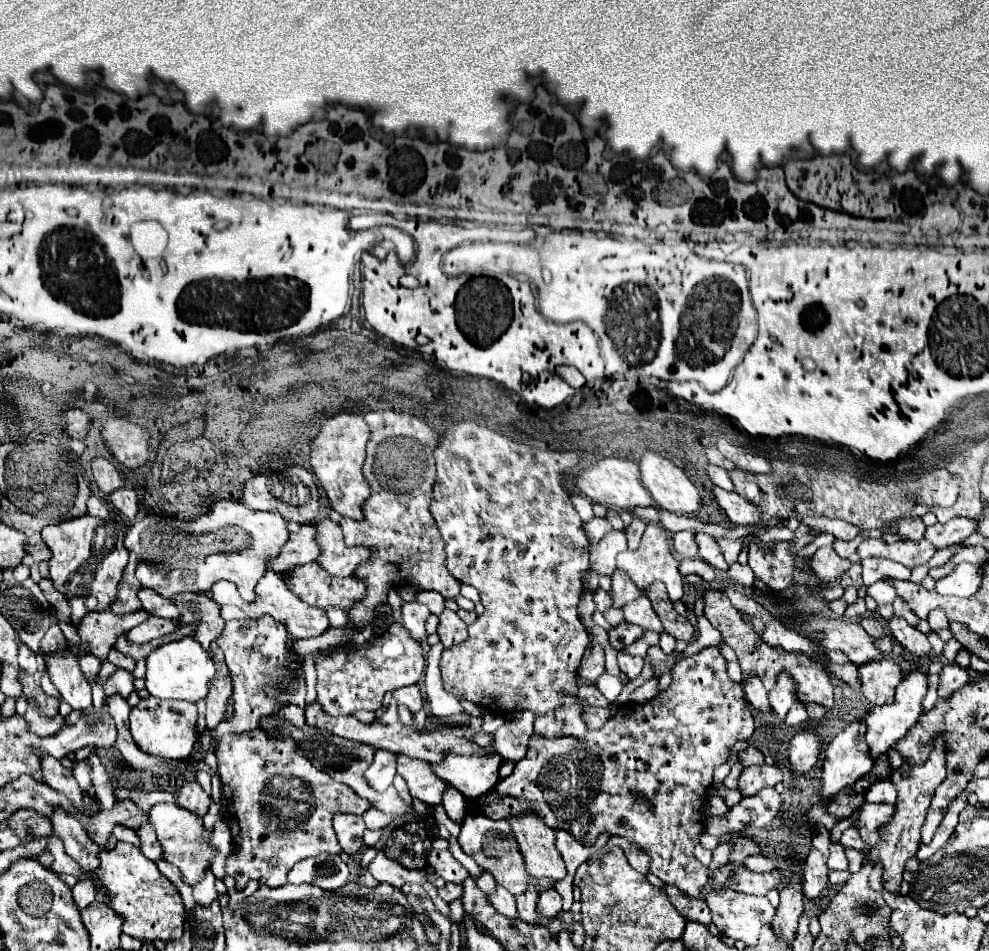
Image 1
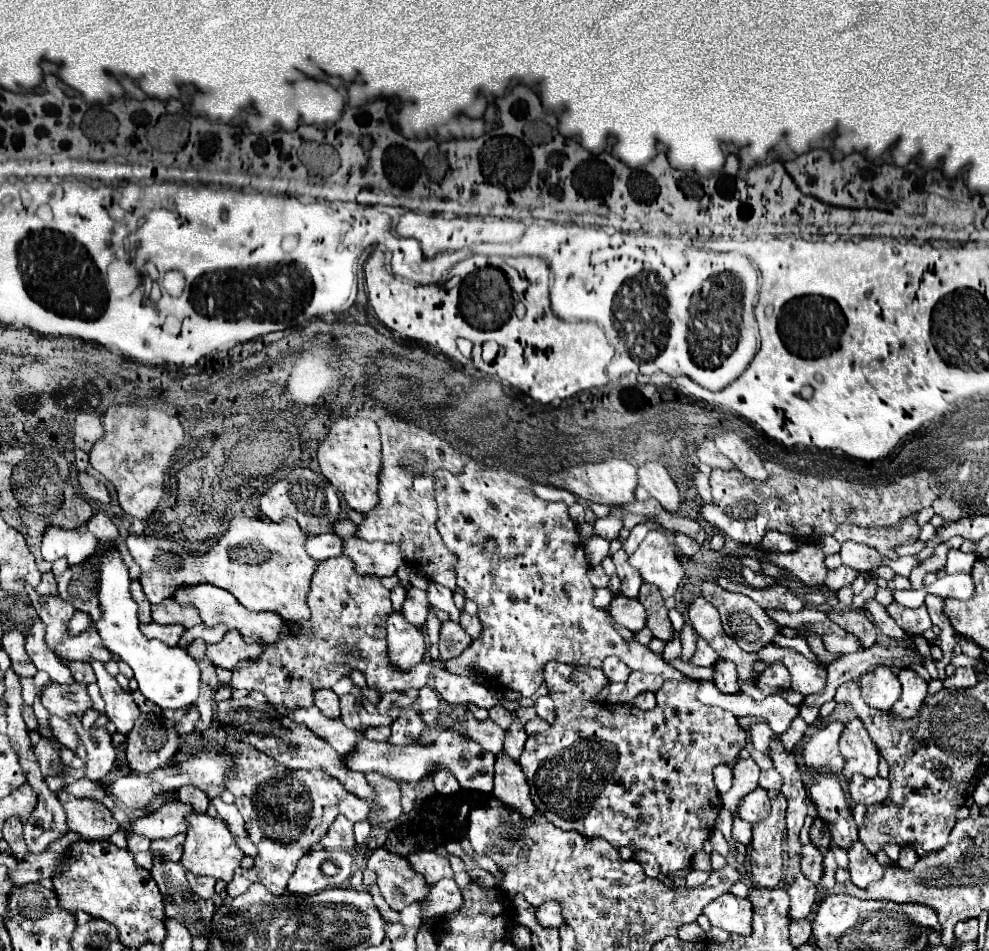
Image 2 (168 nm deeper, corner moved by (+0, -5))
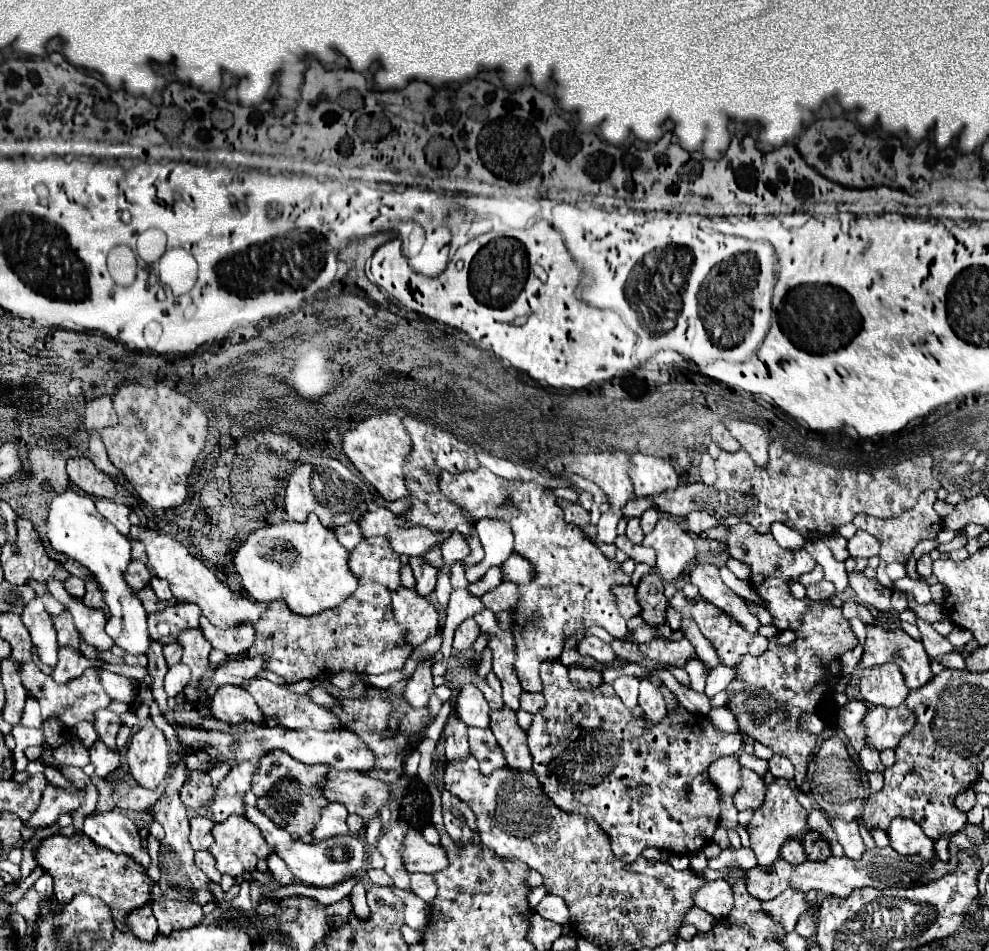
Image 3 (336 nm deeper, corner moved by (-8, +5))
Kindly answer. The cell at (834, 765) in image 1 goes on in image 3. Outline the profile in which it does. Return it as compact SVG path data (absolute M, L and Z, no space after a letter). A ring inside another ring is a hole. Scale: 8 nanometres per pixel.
M900 704L898 708L876 706L864 718L864 728L868 728L866 744L878 750L896 748L900 738L908 734L914 724L916 716L908 710L906 704Z

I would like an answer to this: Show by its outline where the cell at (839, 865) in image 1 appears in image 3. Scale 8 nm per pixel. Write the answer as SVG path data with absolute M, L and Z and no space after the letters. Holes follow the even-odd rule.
M790 840L780 848L780 858L790 862L790 864L800 864L806 860L804 848L800 846L800 840Z

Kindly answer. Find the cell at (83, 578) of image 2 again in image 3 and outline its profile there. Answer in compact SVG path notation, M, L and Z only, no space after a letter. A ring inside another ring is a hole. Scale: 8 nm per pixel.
M88 580L88 582L86 582L84 604L86 604L88 608L96 608L96 610L104 610L104 608L106 608L106 604L104 604L104 600L102 600L102 594L100 594L100 590L98 590L98 586L96 586L94 580Z

